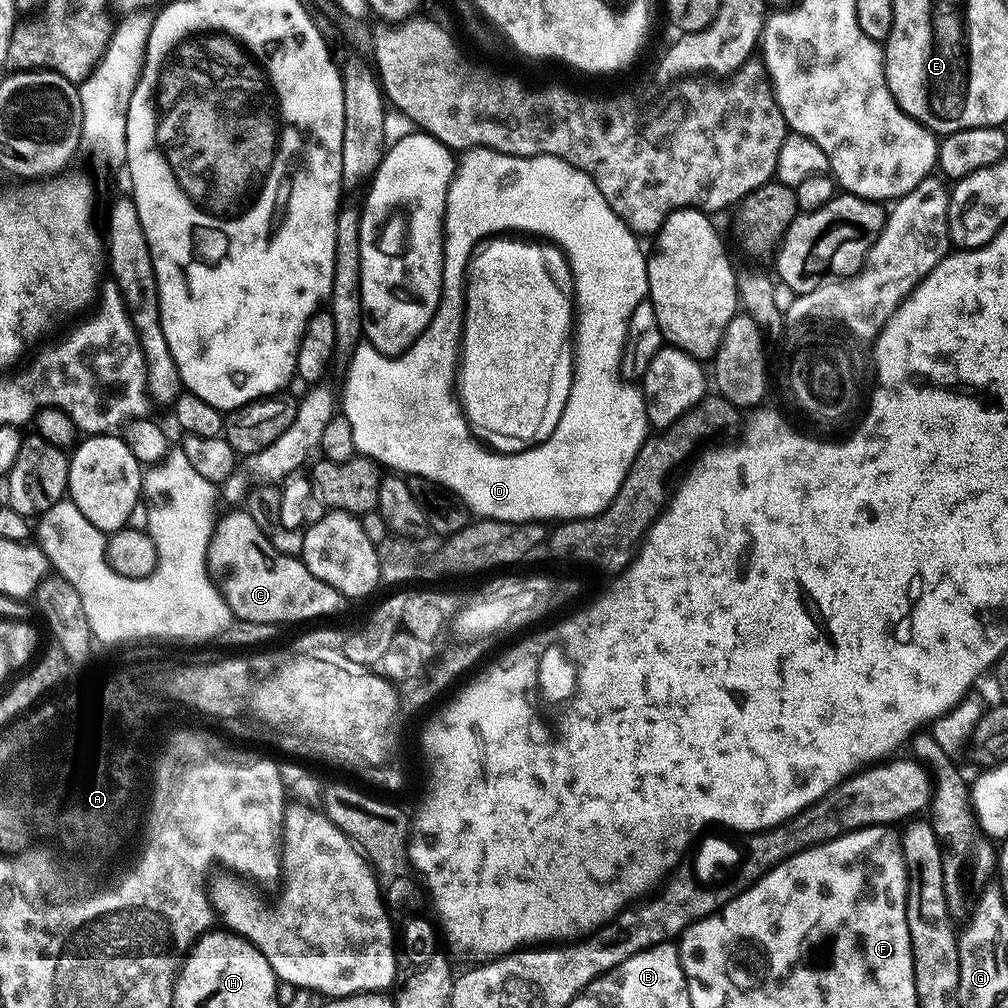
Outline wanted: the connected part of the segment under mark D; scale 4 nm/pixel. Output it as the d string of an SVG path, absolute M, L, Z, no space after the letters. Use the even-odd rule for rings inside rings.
M474 147L467 149L459 157L456 165L456 175L448 185L446 194L446 210L444 211L444 261L442 262L442 294L438 302L438 310L434 310L434 318L430 318L430 326L422 330L422 334L405 352L398 356L383 356L373 344L361 342L350 353L352 360L348 364L348 373L344 376L344 396L342 392L342 415L350 422L350 431L354 434L354 446L357 453L376 461L385 469L405 477L421 476L427 480L433 480L436 484L446 486L454 490L463 498L465 504L477 517L485 520L543 520L545 522L563 522L565 520L581 520L583 516L596 516L618 494L618 490L624 485L626 474L634 462L640 448L650 435L650 425L646 414L646 402L644 393L635 383L627 382L620 377L620 359L623 348L627 342L627 328L630 326L630 316L634 308L646 299L648 294L648 261L646 252L640 249L637 233L628 227L618 214L602 198L602 190L582 170L570 166L557 156L511 156L502 154L493 148ZM537 232L540 236L549 236L554 243L560 244L562 251L568 255L568 264L572 267L572 280L580 292L588 292L588 296L575 297L574 300L574 359L572 361L572 385L570 386L570 398L562 410L562 418L558 418L558 426L554 426L550 438L546 438L541 444L533 448L525 448L522 452L505 454L485 446L474 435L468 426L468 420L464 417L464 409L461 408L458 399L458 365L462 355L462 341L464 339L464 294L466 291L466 277L468 275L468 261L472 259L472 251L476 245L497 234L532 234Z

